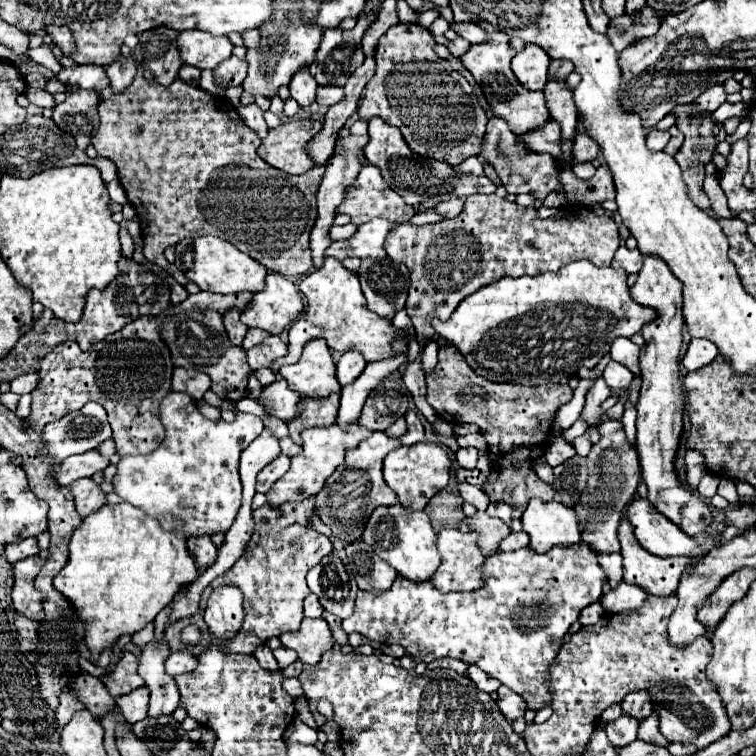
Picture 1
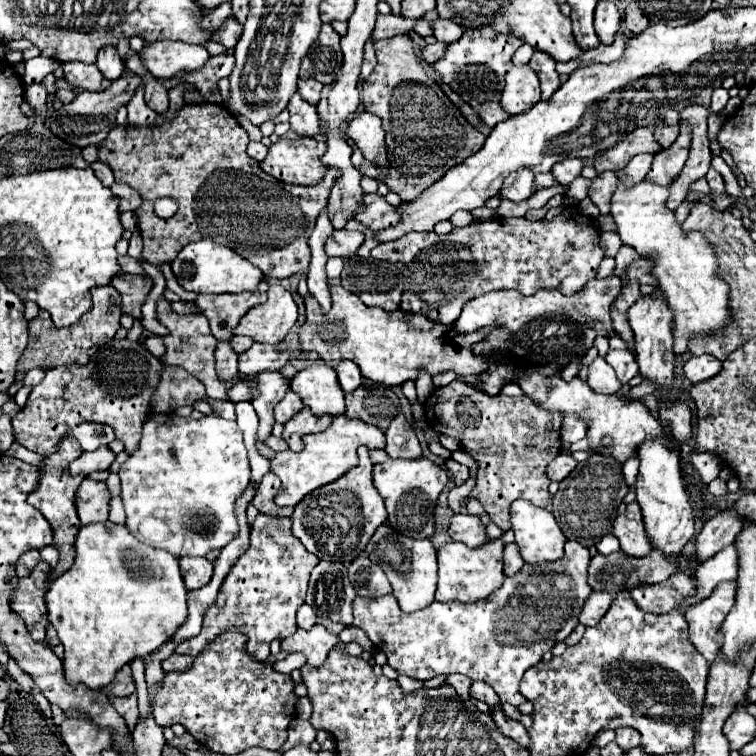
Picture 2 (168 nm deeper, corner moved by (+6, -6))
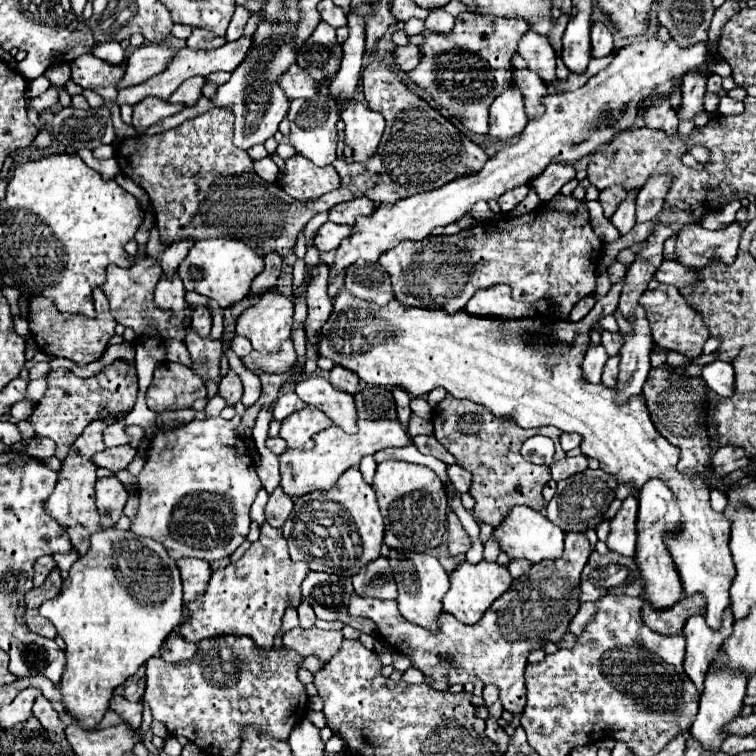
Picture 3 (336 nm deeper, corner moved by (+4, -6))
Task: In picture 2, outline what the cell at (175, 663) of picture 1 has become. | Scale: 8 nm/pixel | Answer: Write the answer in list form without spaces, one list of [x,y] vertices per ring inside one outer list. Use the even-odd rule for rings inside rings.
[[[173,653],[169,659],[163,661],[163,671],[165,671],[165,673],[171,673],[171,671],[185,671],[187,667],[191,667],[191,663],[193,663],[193,657]]]

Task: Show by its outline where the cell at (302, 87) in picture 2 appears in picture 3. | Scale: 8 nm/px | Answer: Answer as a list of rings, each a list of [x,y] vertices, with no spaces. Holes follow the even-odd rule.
[[[293,63],[289,71],[283,73],[283,79],[279,79],[279,85],[283,87],[289,99],[311,99],[313,95],[317,95],[313,77],[307,71],[303,71],[297,63]]]

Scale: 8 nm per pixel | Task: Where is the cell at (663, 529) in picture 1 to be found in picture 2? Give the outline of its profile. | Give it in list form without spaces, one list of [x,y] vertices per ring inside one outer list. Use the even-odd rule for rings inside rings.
[[[629,503],[627,511],[621,513],[613,523],[613,535],[617,535],[621,543],[621,551],[633,557],[645,557],[653,551],[653,543],[649,541],[643,525],[643,513],[639,503]]]

